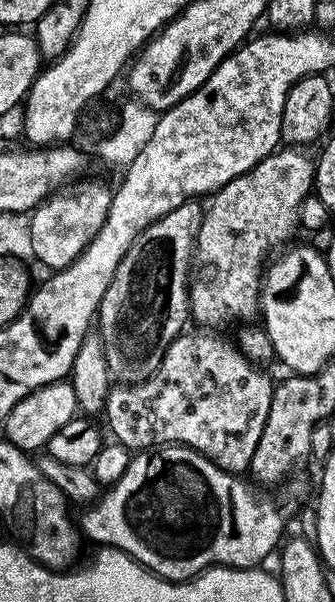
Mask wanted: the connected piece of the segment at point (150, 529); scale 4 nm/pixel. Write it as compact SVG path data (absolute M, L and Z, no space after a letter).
M155 446L149 452L135 453L114 485L103 489L97 499L83 509L87 510L82 514L82 522L80 518L80 530L89 541L91 538L98 542L99 547L115 546L132 556L145 569L170 582L195 578L211 566L252 570L261 567L265 563L262 561L279 549L287 533L286 521L297 508L306 486L295 480L287 481L284 486L286 491L277 502L274 498L258 498L257 492L253 490L255 487L249 481L241 482L240 479L237 473L217 467L212 464L212 460L187 446Z

